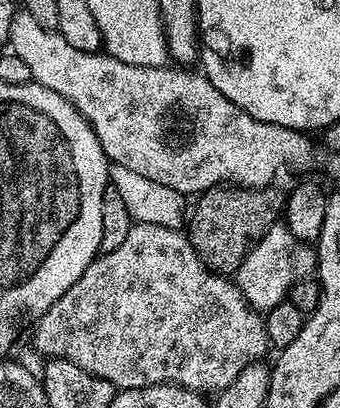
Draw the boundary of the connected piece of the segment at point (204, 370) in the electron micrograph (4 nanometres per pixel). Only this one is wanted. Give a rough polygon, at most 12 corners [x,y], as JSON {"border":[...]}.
{"border":[[135,222],[34,326],[119,390],[229,388],[260,311]]}

